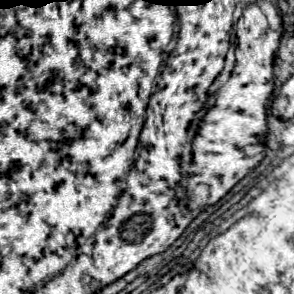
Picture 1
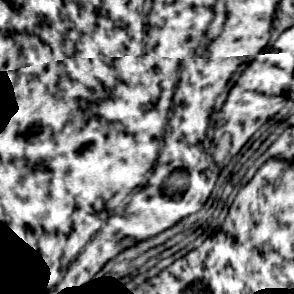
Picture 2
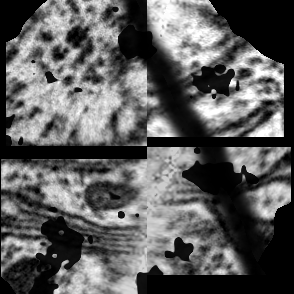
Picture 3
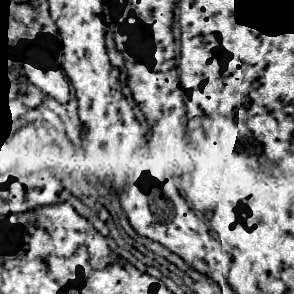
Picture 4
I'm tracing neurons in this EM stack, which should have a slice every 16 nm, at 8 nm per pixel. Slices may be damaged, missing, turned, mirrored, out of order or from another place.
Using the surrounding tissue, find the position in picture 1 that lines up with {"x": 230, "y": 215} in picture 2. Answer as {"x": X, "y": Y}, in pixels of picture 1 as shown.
{"x": 202, "y": 257}

